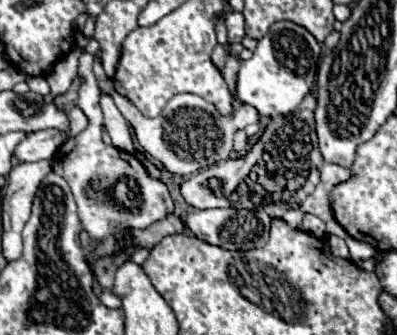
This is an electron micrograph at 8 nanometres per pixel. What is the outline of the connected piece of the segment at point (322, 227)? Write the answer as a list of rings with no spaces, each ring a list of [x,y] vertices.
[[[304,215],[304,223],[302,223],[302,229],[318,239],[326,237],[326,223],[322,219],[318,219],[316,215]]]

